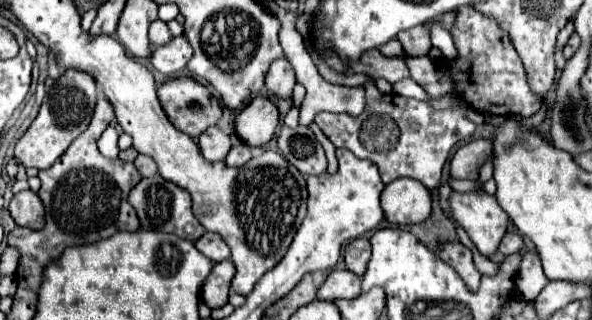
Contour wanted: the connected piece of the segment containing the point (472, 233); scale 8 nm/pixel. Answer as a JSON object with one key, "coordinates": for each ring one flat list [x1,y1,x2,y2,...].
{"coordinates":[[493,156,487,160,481,169,479,169,480,181,477,181,479,189,475,191,467,191,467,193,459,193,459,191,453,191,451,197,449,197,449,207,451,207,451,217,457,225,461,225,469,239,475,243,477,251,483,255,483,257,491,257,497,253,497,247,503,239,503,235,507,233,507,227,509,227,509,217,505,215,505,211,501,211,501,207,497,205,497,199,493,195,487,195,483,191,483,183,493,177]]}

